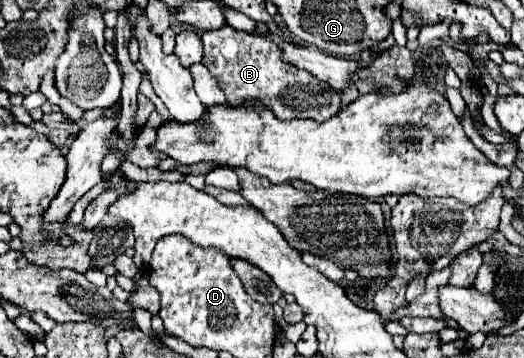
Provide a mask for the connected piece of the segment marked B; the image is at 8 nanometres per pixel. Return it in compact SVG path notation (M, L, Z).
M232 26L202 32L204 58L202 64L210 70L210 76L218 80L228 104L240 106L248 100L264 102L282 120L312 118L328 120L342 108L342 96L334 88L318 82L308 70L292 66L282 60L282 48L268 36L256 32L240 32Z

